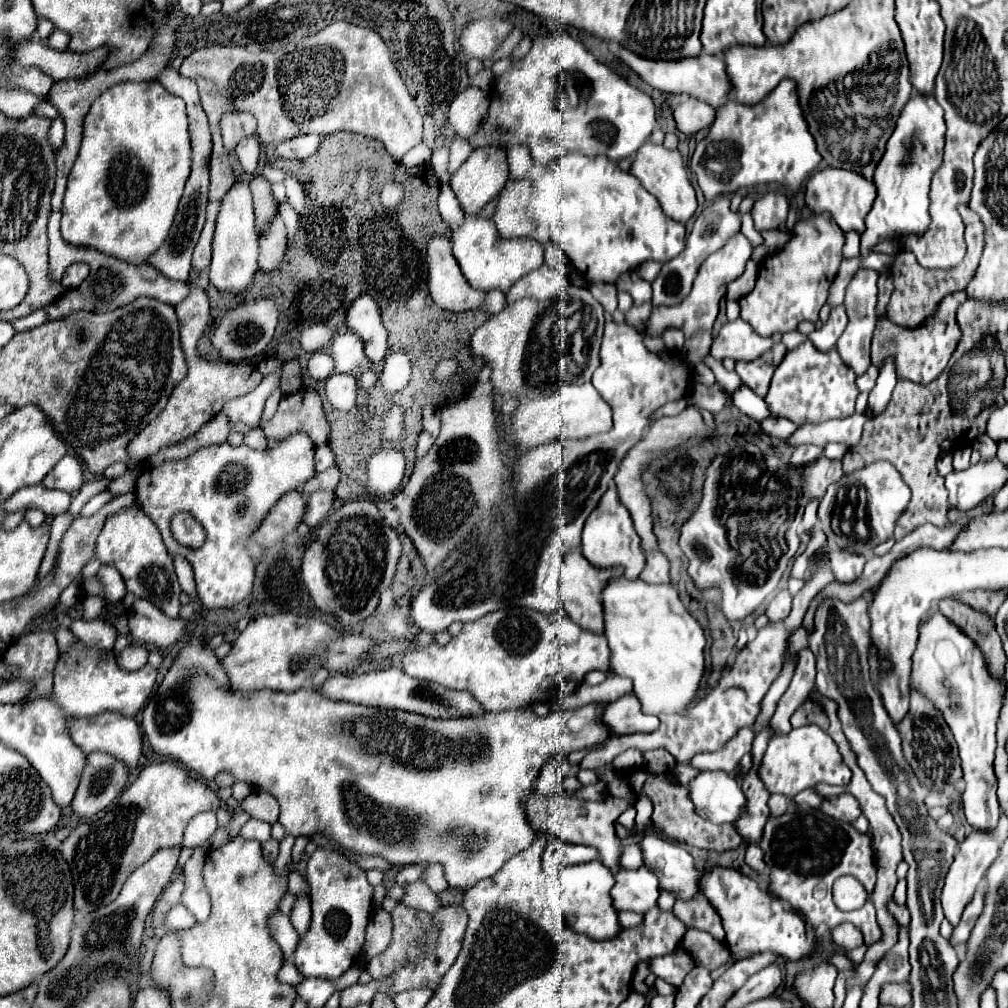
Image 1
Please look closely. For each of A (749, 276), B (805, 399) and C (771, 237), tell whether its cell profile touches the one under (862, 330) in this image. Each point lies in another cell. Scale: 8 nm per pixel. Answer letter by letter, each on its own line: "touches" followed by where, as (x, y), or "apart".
A: apart
B: touches (845, 362)
C: apart

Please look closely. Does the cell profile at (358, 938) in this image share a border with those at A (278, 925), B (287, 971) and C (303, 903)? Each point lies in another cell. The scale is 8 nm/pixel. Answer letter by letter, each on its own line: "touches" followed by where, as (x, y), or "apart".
A: touches (294, 949)
B: touches (298, 970)
C: touches (311, 915)

